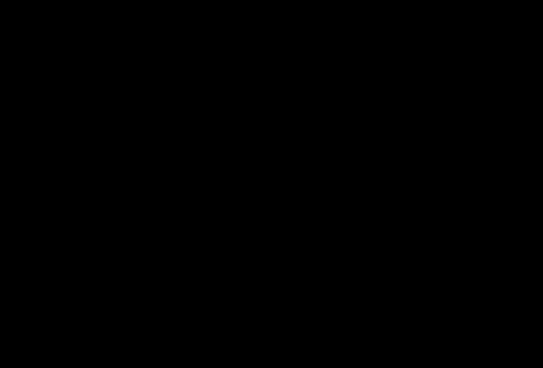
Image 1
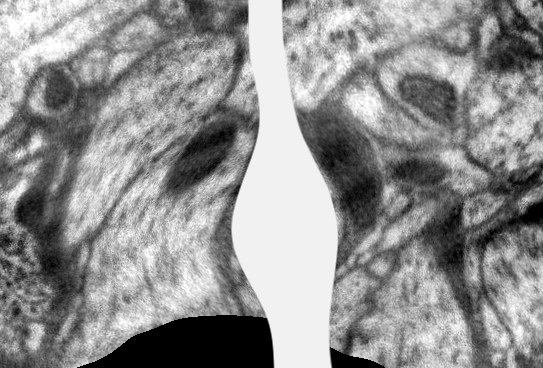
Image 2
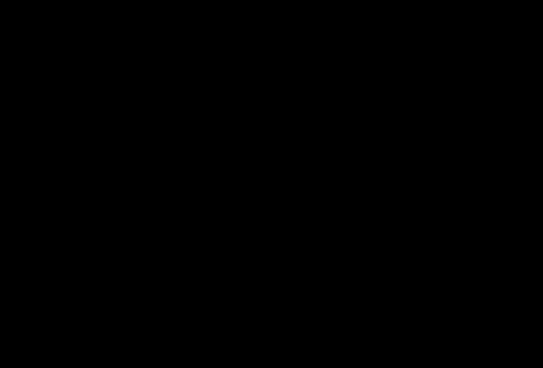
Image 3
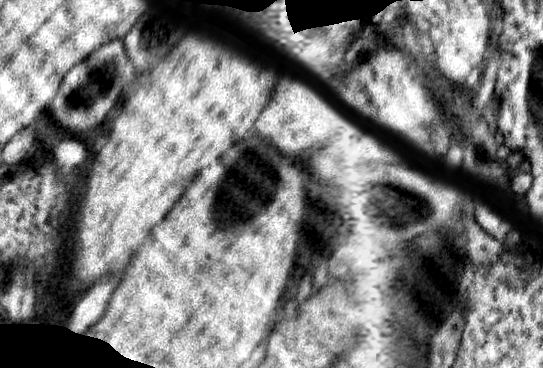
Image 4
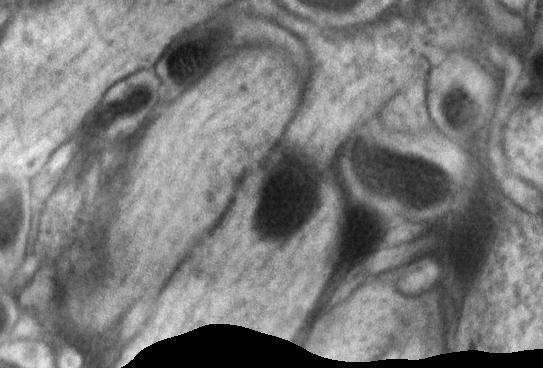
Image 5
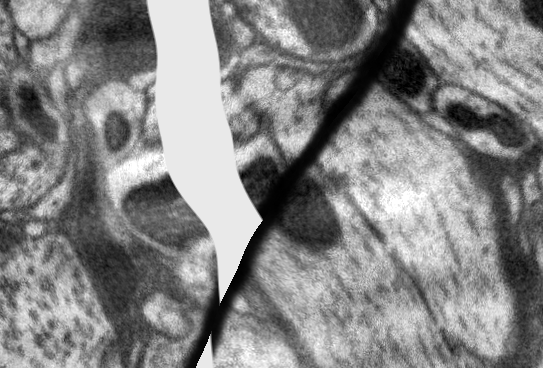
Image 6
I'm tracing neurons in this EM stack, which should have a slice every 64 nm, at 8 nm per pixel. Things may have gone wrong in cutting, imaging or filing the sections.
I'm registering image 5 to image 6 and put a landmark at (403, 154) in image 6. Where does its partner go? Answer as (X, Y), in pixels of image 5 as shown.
(179, 149)

